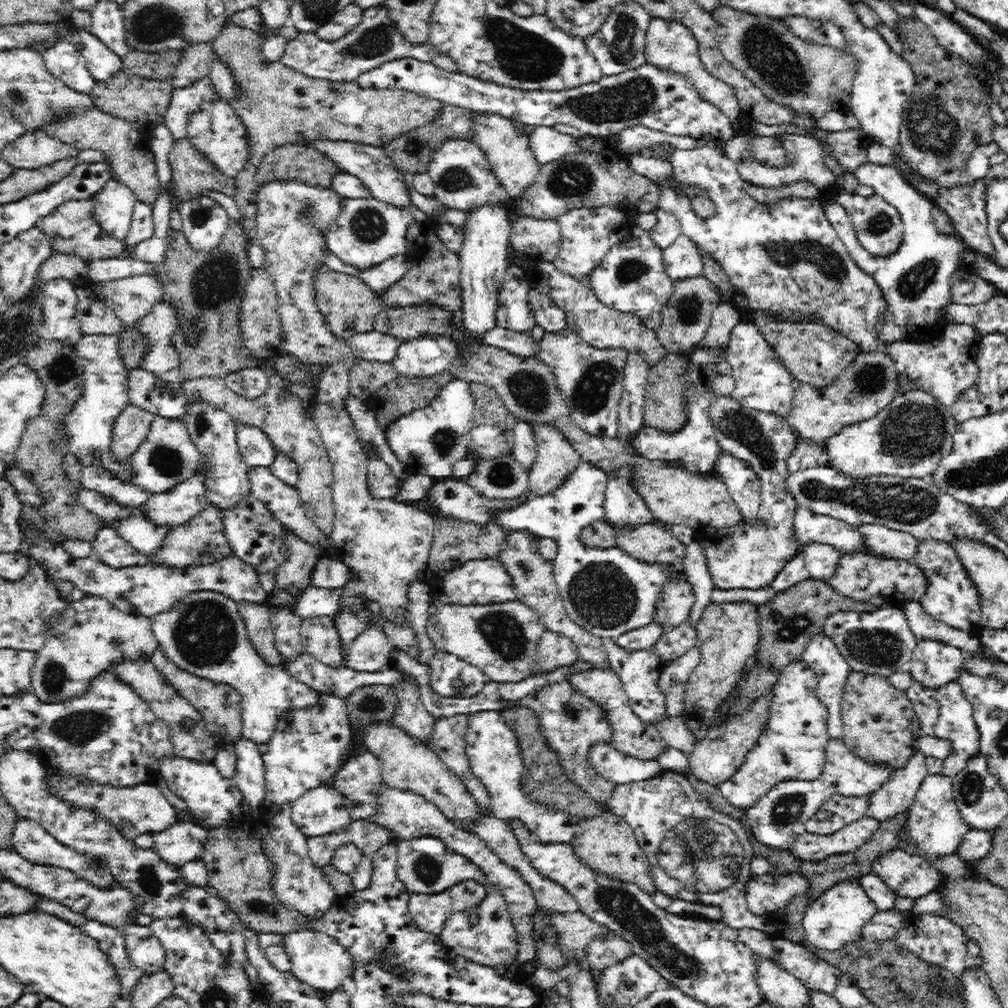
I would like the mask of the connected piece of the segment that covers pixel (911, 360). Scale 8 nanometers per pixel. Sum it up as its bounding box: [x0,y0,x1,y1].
[884,323,983,407]

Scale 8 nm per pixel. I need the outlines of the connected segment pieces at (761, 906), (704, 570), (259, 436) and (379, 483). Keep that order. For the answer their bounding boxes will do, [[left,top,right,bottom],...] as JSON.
[[745,871,810,917],[682,540,715,628],[237,424,276,468],[368,453,400,499]]

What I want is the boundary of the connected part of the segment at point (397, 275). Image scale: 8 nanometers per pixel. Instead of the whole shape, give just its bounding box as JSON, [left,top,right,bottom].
[357,255,411,294]

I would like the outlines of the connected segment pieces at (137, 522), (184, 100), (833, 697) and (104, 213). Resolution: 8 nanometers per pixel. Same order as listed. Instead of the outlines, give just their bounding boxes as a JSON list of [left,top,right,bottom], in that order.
[[100,515,170,556],[164,76,218,140],[800,633,852,739],[91,177,137,241]]

